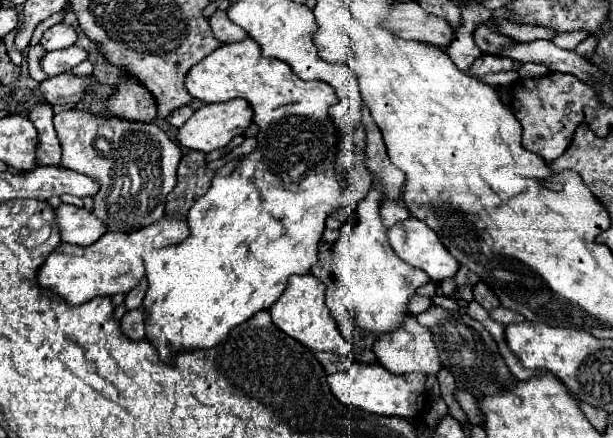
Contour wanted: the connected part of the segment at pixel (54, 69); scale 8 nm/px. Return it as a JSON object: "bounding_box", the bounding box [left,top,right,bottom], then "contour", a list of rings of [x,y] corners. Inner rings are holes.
{"bounding_box":[44,45,88,77],"contour":[[[72,45],[68,49],[58,49],[58,51],[48,51],[48,55],[44,57],[44,71],[54,77],[54,75],[62,75],[66,71],[70,71],[72,67],[76,67],[78,63],[86,61],[88,59],[88,53],[78,47],[78,45]]]}

